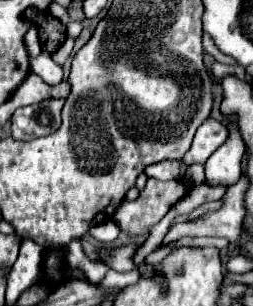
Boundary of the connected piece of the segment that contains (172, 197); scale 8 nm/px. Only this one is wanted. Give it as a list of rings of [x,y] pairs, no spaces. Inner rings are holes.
[[[149,179],[139,199],[125,201],[113,215],[113,221],[123,233],[139,235],[145,229],[157,225],[163,215],[187,195],[187,185],[183,181],[157,181]]]

